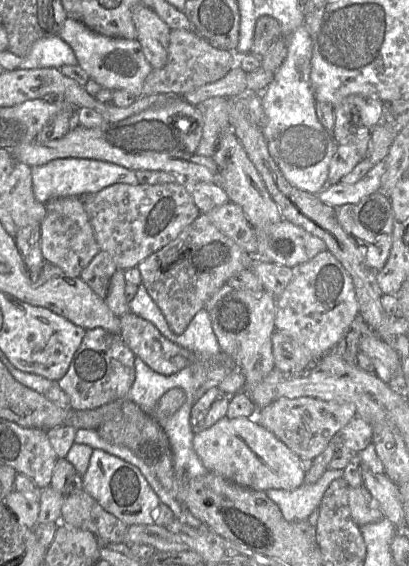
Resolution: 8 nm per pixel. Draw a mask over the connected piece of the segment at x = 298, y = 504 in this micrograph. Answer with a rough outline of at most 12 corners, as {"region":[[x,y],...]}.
{"region":[[327,469],[313,484],[264,492],[289,521],[316,525],[320,502],[344,470]]}

